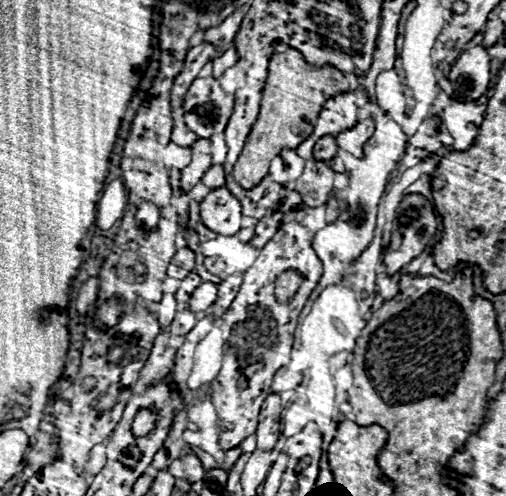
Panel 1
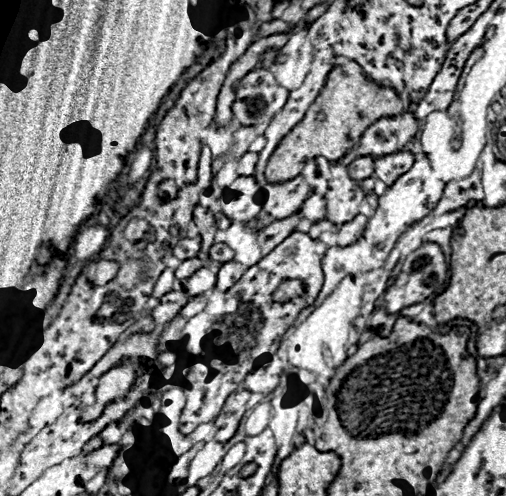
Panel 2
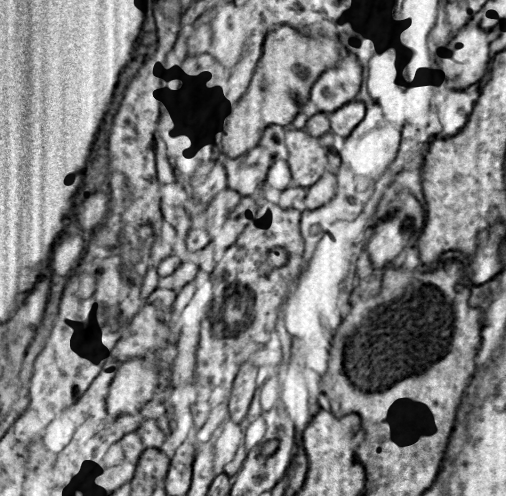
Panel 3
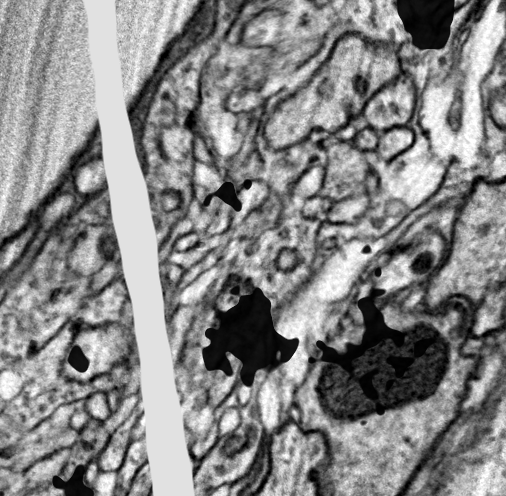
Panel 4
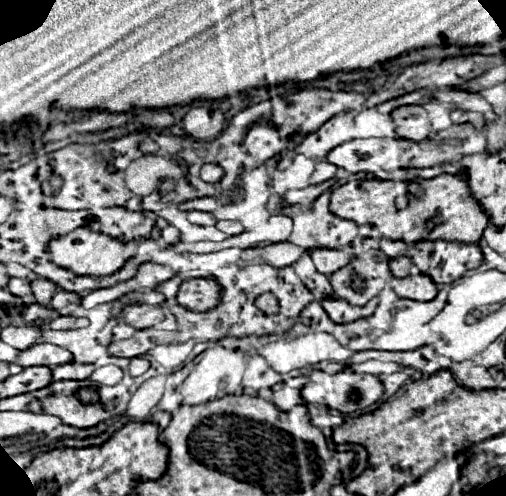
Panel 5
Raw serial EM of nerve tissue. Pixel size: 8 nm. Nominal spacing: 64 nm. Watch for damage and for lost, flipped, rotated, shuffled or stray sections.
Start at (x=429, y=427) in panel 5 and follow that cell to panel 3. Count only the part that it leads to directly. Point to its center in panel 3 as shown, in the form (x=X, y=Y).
(x=465, y=172)

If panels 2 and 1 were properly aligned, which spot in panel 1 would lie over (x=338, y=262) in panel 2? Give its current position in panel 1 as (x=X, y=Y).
(x=330, y=243)

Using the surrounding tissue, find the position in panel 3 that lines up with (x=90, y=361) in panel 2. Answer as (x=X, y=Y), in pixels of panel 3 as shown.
(x=93, y=374)

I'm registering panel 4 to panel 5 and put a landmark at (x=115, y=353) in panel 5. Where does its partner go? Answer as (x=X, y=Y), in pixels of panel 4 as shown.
(x=219, y=398)

